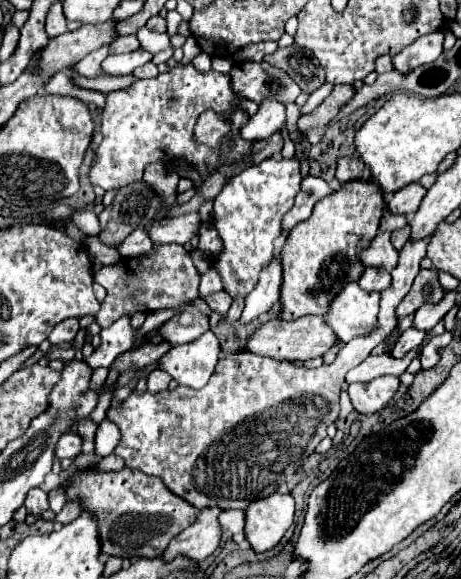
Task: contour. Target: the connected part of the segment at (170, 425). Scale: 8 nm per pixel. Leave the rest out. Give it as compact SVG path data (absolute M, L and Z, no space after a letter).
M429 238L419 242L407 242L399 252L399 262L393 268L391 288L381 292L381 310L375 330L367 336L357 336L349 340L329 366L305 368L295 366L291 362L277 362L271 358L255 356L251 352L235 352L219 360L211 380L205 388L193 390L187 386L177 386L175 390L165 390L157 394L137 394L131 392L127 400L119 406L109 406L107 420L117 424L121 432L121 440L115 452L125 460L125 466L137 468L149 476L157 476L163 484L179 498L187 500L195 508L211 508L217 506L221 510L239 508L245 510L251 502L269 496L291 476L299 464L315 452L317 444L327 436L327 426L333 424L339 416L339 392L345 382L345 374L359 366L371 350L381 344L397 326L395 308L411 290L411 284L419 272L419 262L425 258Z

